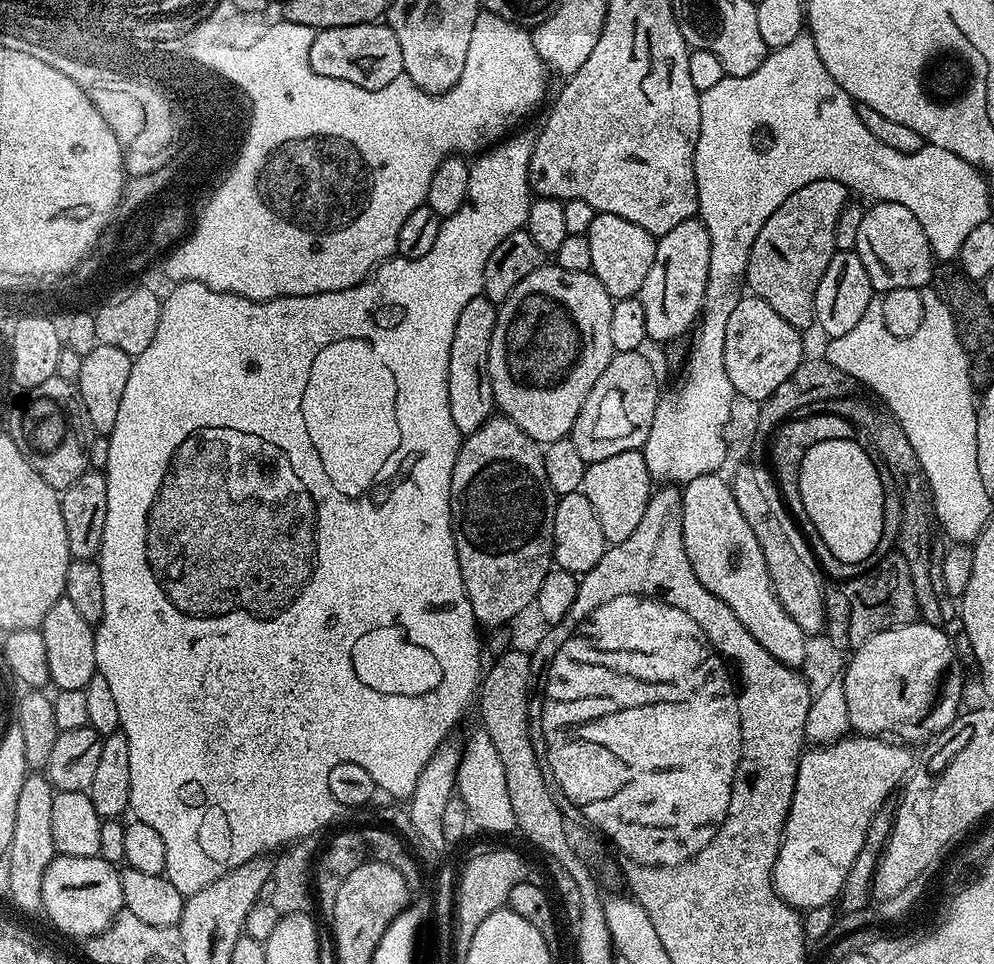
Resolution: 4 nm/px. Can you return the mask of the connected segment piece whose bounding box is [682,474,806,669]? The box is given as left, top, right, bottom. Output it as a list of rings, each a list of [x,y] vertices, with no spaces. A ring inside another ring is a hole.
[[[720,474],[699,476],[687,481],[682,488],[682,534],[694,574],[710,594],[734,610],[738,622],[754,634],[771,656],[787,668],[799,669],[804,663],[806,634],[790,614],[786,614],[782,602],[778,602],[762,546],[758,546],[758,538],[750,522],[746,522],[746,518],[742,518],[742,510],[738,510],[731,483],[722,477]]]

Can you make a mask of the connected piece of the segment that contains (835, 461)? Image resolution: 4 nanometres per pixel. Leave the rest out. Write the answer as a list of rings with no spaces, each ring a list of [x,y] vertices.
[[[819,440],[804,452],[798,470],[802,516],[812,523],[815,539],[826,542],[842,563],[863,565],[874,554],[882,535],[883,501],[874,482],[877,461],[867,464],[869,453],[856,444]]]

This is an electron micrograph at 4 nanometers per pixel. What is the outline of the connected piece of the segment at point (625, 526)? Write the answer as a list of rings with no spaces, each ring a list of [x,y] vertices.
[[[643,451],[614,454],[614,458],[602,458],[602,462],[587,465],[582,491],[586,498],[590,498],[590,506],[594,506],[598,522],[602,522],[605,541],[609,545],[626,542],[626,538],[634,534],[638,522],[642,522],[642,514],[646,514],[648,500],[654,491],[654,481],[648,473]]]

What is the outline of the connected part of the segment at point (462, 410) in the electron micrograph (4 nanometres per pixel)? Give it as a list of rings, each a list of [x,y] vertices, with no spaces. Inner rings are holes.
[[[481,294],[466,302],[462,314],[458,314],[458,323],[454,325],[454,342],[450,342],[448,367],[448,405],[450,418],[454,418],[454,426],[458,426],[461,437],[478,430],[497,411],[488,369],[490,338],[494,338],[497,311],[497,305]]]

